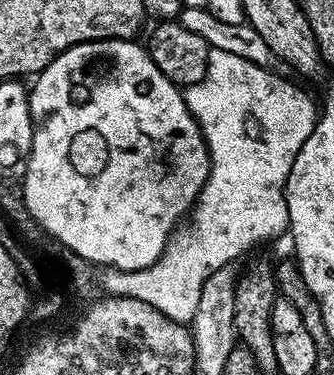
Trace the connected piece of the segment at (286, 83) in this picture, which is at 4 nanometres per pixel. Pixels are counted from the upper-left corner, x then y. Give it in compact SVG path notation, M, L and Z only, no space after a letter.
M213 50L208 54L204 77L183 90L186 107L196 116L204 141L208 144L212 164L208 169L206 183L200 189L200 200L192 207L192 226L189 229L177 228L169 237L162 255L149 269L123 273L121 269L105 268L104 285L102 281L105 294L142 299L142 303L150 303L150 307L170 319L181 323L191 322L198 307L198 295L202 295L202 287L210 274L231 266L232 260L242 256L251 245L266 237L276 237L288 229L288 204L284 186L298 151L302 151L302 143L306 143L306 139L310 139L310 131L314 131L318 109L295 85L295 80L274 73L268 77L272 71L261 66L253 69L253 66L254 63L238 55Z

